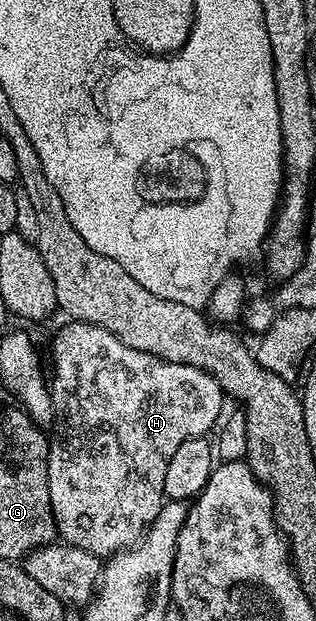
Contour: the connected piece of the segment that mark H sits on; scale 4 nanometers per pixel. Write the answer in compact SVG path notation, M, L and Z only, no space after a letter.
M74 321L64 322L64 327L55 335L51 343L51 359L55 362L55 376L49 379L50 395L54 407L53 428L55 432L49 435L49 501L55 514L55 525L60 540L74 547L85 549L89 553L100 557L110 557L117 551L126 551L128 547L134 547L144 535L147 528L161 513L165 502L165 472L173 453L185 441L190 439L202 439L208 433L207 430L214 428L220 422L224 414L225 396L221 385L209 372L194 367L192 363L174 363L165 361L161 357L153 357L149 353L141 353L141 349L129 349L125 341L113 337L109 329L101 329L97 325L77 323Z

